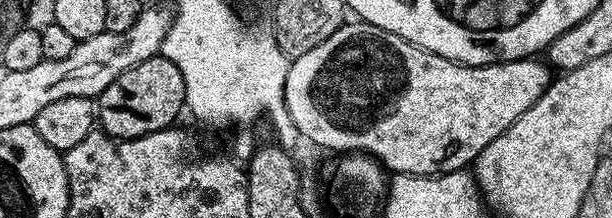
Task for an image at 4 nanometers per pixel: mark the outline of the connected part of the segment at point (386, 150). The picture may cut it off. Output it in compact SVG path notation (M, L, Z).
M344 23L314 49L292 60L283 98L296 130L305 138L312 138L323 150L331 148L334 154L373 156L390 174L440 176L473 165L484 146L500 138L542 97L552 81L551 69L538 58L503 64L458 64L380 30L380 26L353 23Z

